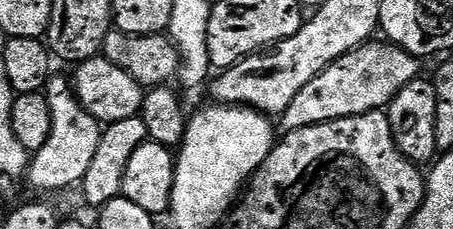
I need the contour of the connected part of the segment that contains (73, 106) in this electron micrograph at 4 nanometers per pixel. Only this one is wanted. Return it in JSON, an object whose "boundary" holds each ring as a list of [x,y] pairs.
{"boundary":[[[59,75],[48,81],[45,96],[49,103],[49,111],[53,114],[53,131],[49,131],[49,139],[41,151],[37,151],[29,161],[25,174],[35,189],[44,189],[51,193],[54,189],[67,189],[70,185],[78,186],[82,182],[85,171],[89,171],[89,163],[97,152],[97,143],[101,132],[101,123],[81,107],[81,103],[73,92],[73,85]]]}

